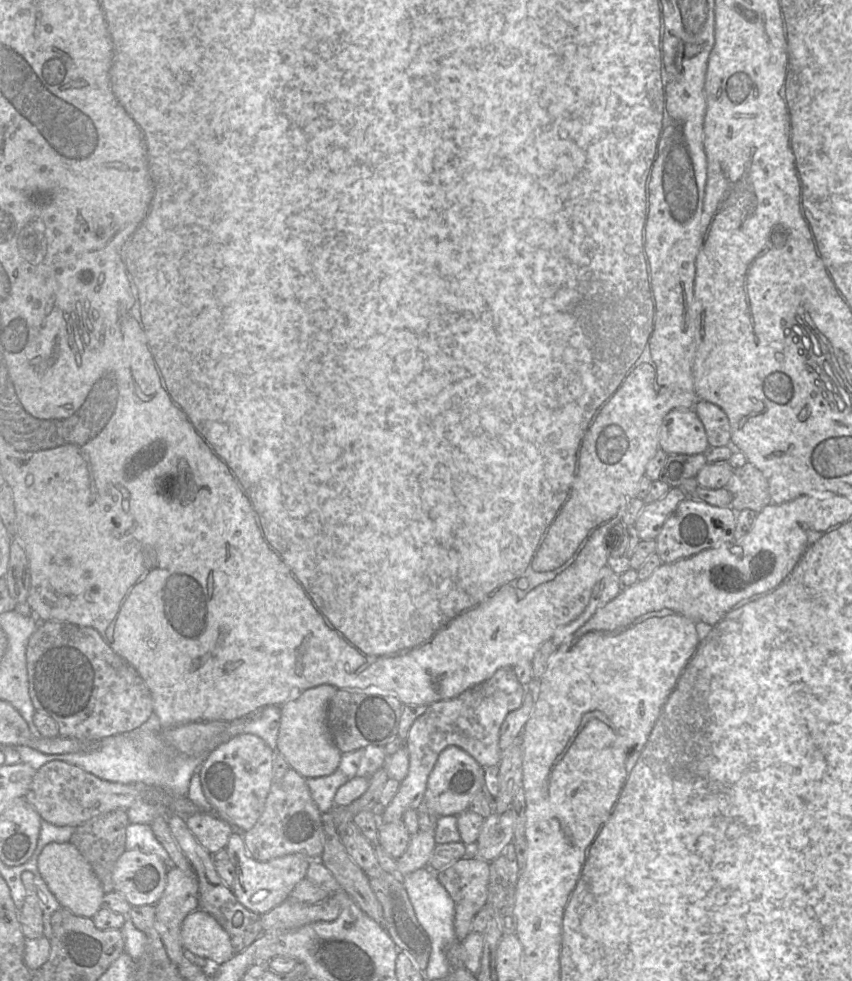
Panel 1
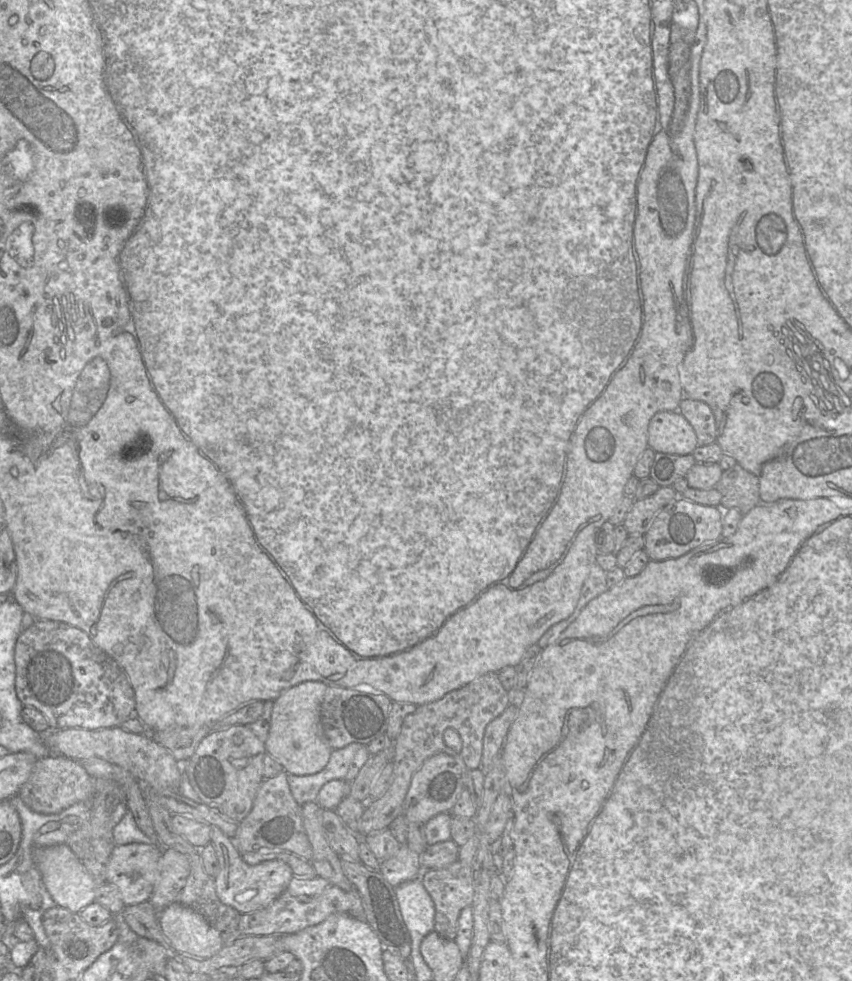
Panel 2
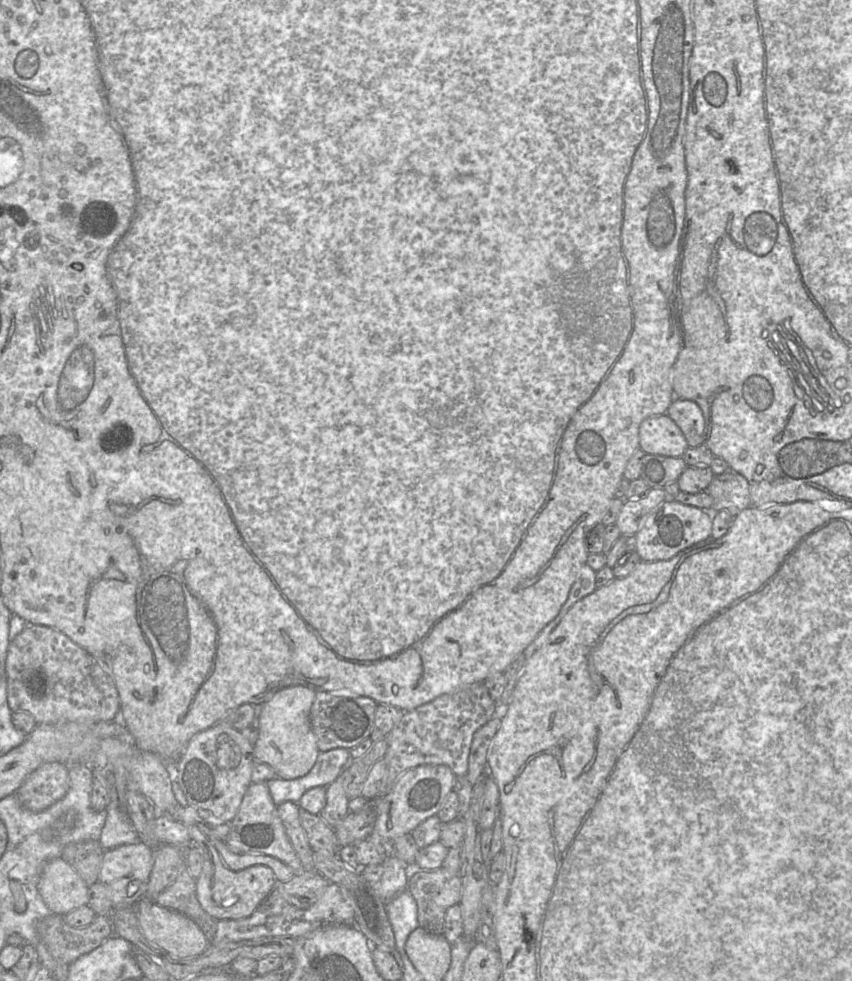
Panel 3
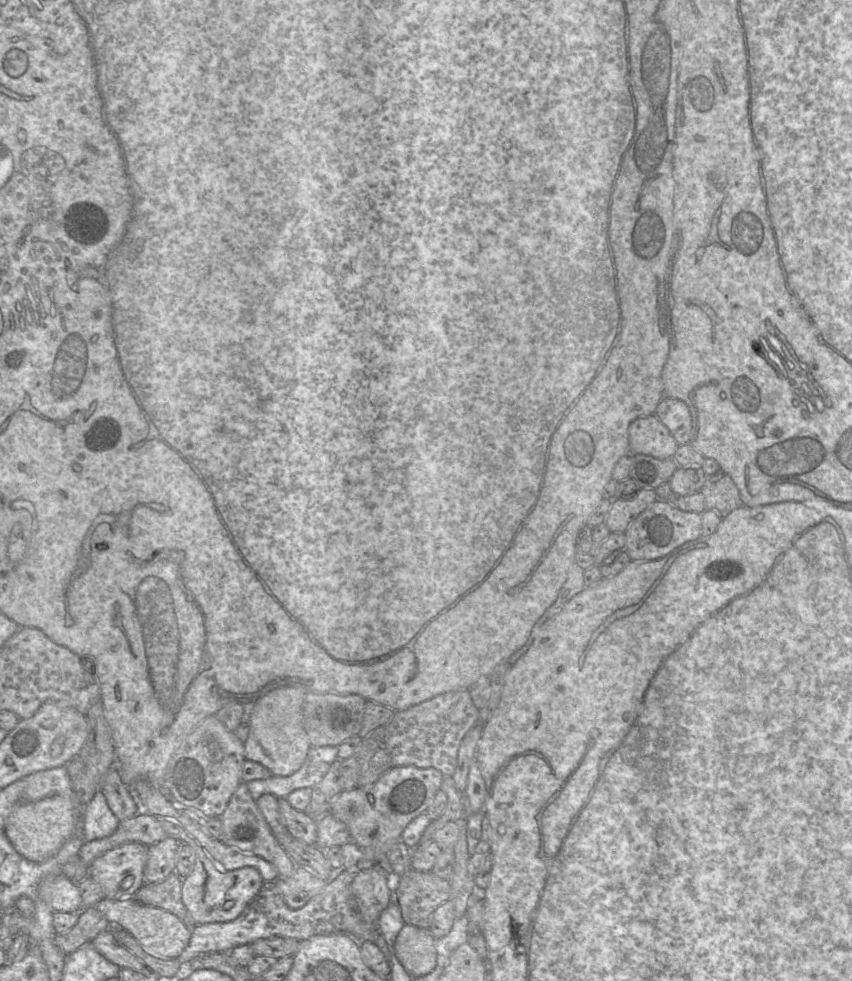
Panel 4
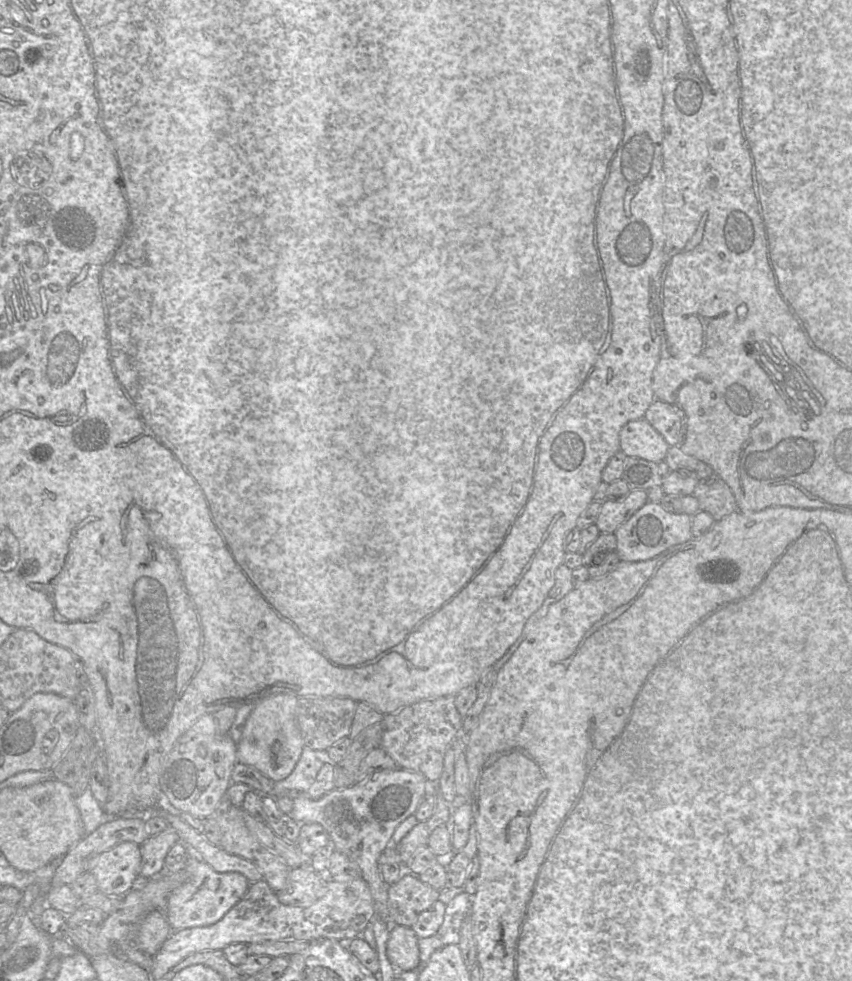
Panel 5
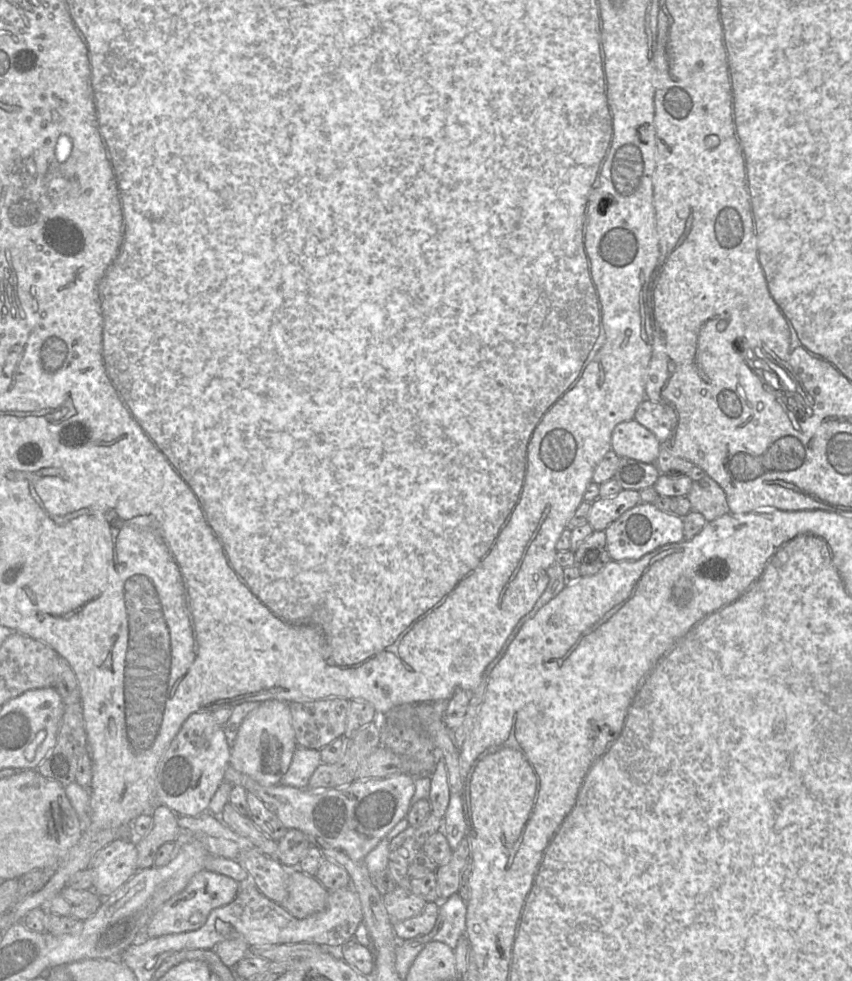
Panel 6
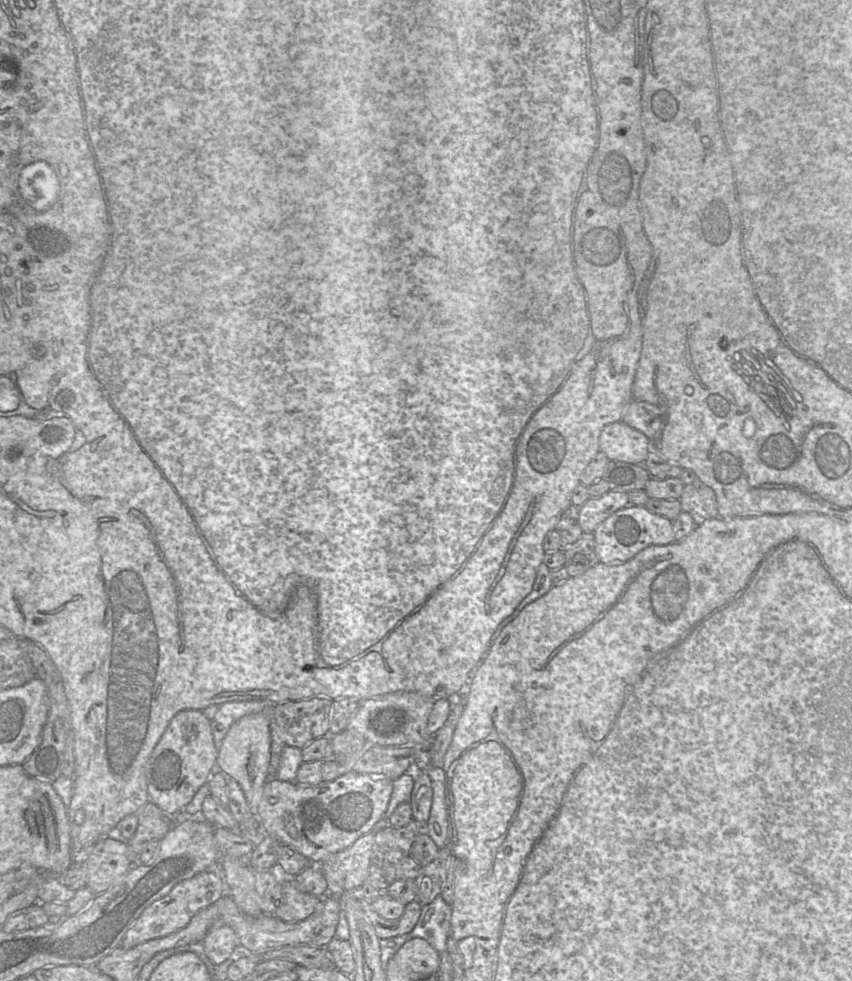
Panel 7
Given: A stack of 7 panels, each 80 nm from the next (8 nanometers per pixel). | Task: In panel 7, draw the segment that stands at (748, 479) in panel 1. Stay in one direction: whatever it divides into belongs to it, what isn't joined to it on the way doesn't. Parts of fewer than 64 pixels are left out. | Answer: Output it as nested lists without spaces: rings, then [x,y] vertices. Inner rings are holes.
[[[699,479],[684,485],[679,498],[683,512],[689,513],[697,523],[718,517],[718,504],[714,491]]]

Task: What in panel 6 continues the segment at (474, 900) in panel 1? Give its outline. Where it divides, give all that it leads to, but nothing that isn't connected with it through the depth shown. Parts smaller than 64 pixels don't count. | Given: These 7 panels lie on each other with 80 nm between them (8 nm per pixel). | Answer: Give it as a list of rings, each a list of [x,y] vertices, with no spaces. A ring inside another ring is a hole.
[[[400,886],[386,893],[383,902],[392,922],[404,921],[419,915],[427,904],[425,899]]]

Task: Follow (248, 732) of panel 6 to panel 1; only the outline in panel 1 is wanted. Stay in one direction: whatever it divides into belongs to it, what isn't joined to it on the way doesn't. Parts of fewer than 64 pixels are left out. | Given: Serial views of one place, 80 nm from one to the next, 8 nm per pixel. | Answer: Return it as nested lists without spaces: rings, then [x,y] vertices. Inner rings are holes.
[[[318,685],[296,694],[281,706],[275,751],[306,779],[330,775],[339,765],[342,752],[334,744],[327,725],[328,705],[337,690],[333,685]]]

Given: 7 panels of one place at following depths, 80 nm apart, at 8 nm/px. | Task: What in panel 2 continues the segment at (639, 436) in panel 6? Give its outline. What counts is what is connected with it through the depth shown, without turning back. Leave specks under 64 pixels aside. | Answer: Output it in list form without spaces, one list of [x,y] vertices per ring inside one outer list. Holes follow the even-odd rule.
[[[678,411],[656,413],[648,426],[648,446],[655,452],[688,455],[699,446],[695,431]]]

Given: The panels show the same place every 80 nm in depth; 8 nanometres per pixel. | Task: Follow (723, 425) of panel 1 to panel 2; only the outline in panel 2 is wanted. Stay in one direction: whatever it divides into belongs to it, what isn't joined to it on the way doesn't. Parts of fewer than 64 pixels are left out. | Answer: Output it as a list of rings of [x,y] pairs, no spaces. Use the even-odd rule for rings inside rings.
[[[685,398],[680,402],[678,411],[693,427],[699,445],[716,443],[716,421],[712,410],[706,403]]]

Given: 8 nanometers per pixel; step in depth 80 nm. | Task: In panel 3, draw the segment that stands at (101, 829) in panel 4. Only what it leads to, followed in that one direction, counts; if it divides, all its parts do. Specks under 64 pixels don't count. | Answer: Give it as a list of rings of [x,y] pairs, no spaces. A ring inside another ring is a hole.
[[[116,798],[103,811],[106,814],[106,820],[98,841],[104,850],[141,841],[128,818],[116,805]]]

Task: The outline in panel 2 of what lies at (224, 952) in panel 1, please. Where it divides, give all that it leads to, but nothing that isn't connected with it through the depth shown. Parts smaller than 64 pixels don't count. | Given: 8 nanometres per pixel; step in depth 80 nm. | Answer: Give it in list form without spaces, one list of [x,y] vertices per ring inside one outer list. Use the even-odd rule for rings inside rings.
[[[179,903],[157,914],[159,927],[175,952],[192,958],[210,958],[225,945],[223,936],[197,911]]]

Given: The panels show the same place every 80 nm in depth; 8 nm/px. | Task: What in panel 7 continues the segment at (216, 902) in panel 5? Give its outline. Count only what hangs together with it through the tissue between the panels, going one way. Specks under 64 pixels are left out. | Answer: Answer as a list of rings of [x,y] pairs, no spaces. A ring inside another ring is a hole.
[[[206,870],[193,878],[178,883],[166,896],[156,900],[143,911],[133,926],[126,932],[120,947],[129,949],[186,928],[200,911],[225,896],[226,891],[224,878],[218,871]]]

